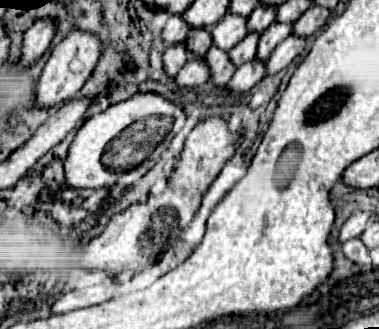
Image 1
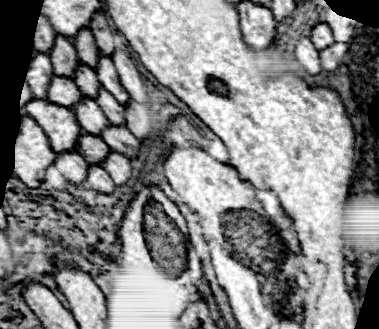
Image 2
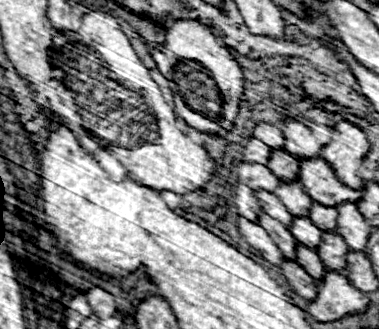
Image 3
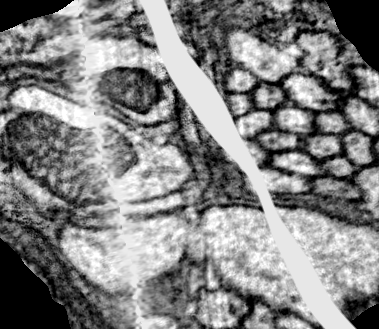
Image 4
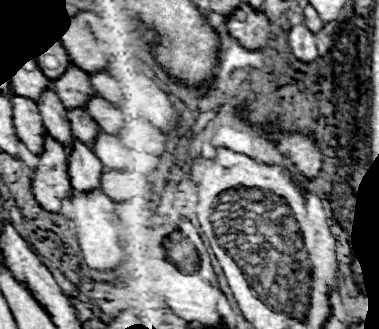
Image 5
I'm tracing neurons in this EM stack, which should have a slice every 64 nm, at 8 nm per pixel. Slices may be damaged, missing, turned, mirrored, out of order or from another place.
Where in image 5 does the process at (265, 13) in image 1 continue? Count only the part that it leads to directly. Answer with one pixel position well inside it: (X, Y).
(101, 111)

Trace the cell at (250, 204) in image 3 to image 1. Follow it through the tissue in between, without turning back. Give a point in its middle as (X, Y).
(248, 76)

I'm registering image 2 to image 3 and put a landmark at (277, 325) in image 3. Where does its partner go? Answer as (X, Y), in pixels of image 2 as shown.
(141, 5)

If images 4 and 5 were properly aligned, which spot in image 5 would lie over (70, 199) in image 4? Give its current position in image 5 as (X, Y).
(289, 210)

